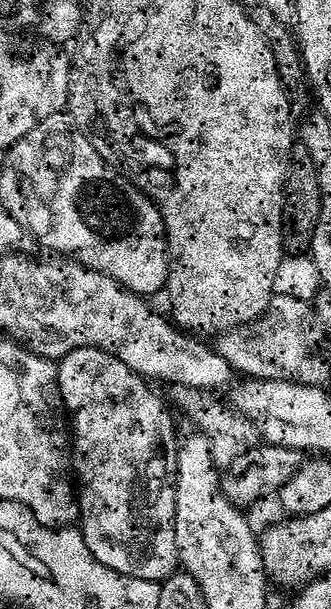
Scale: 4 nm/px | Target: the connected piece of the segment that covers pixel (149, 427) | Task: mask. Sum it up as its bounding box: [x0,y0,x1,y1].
[57,346,179,583]

